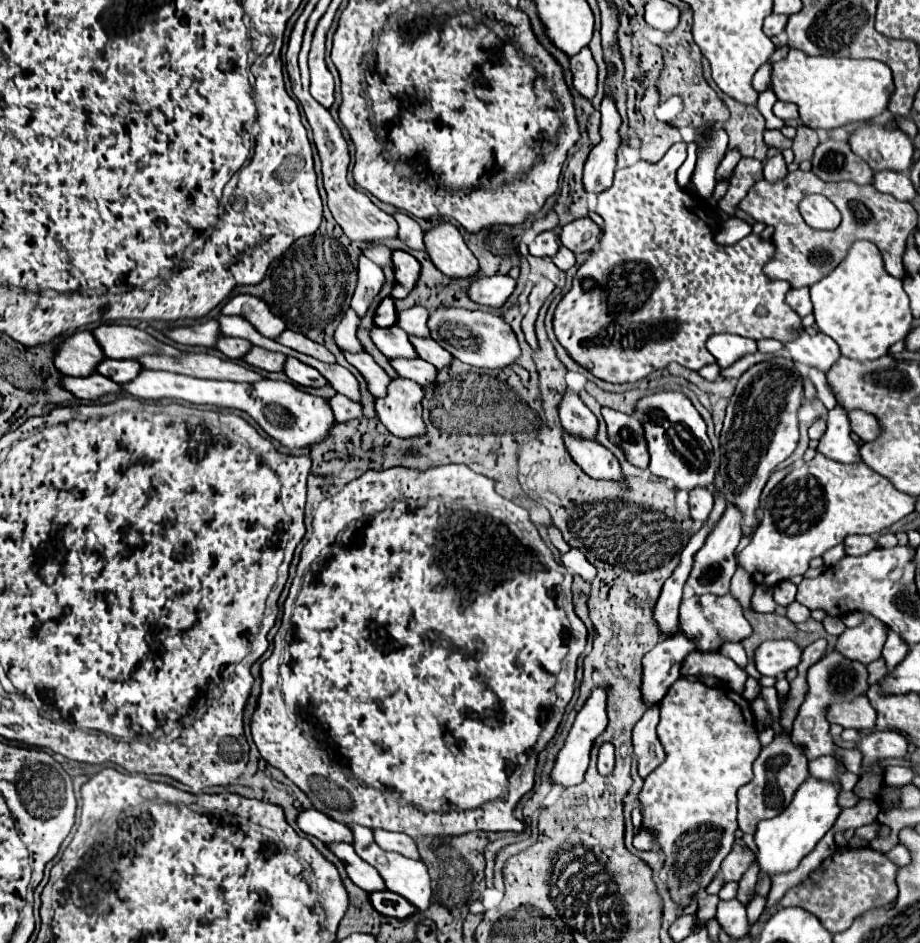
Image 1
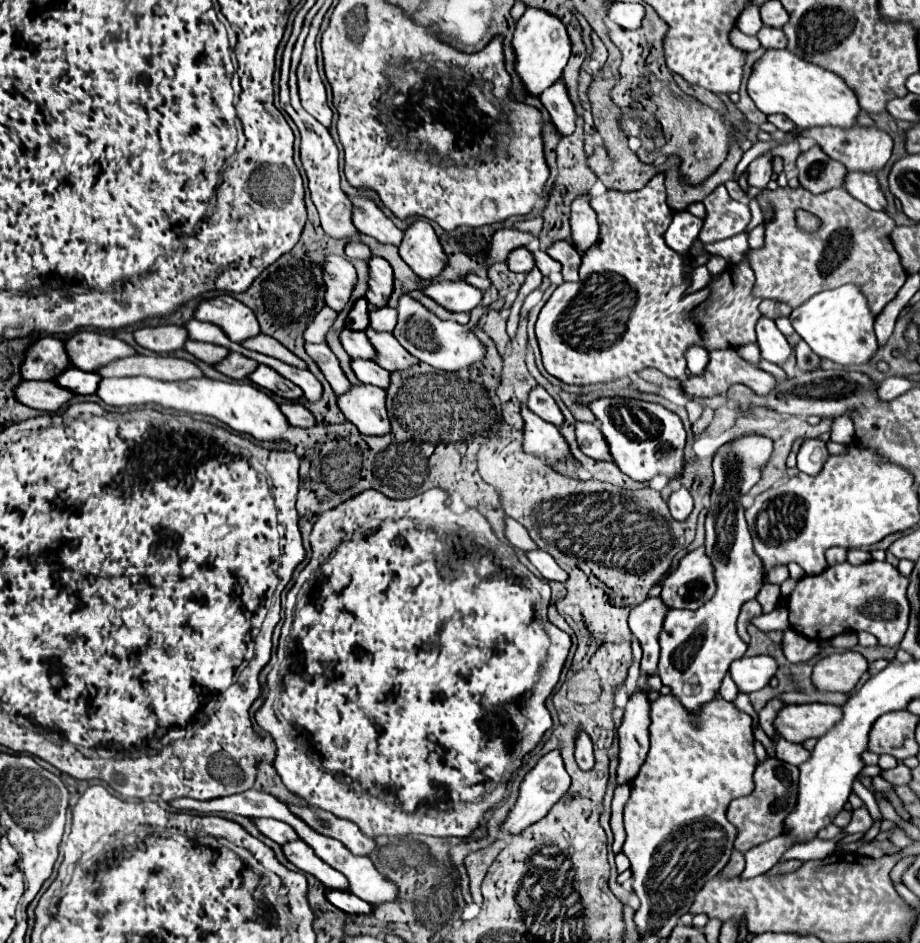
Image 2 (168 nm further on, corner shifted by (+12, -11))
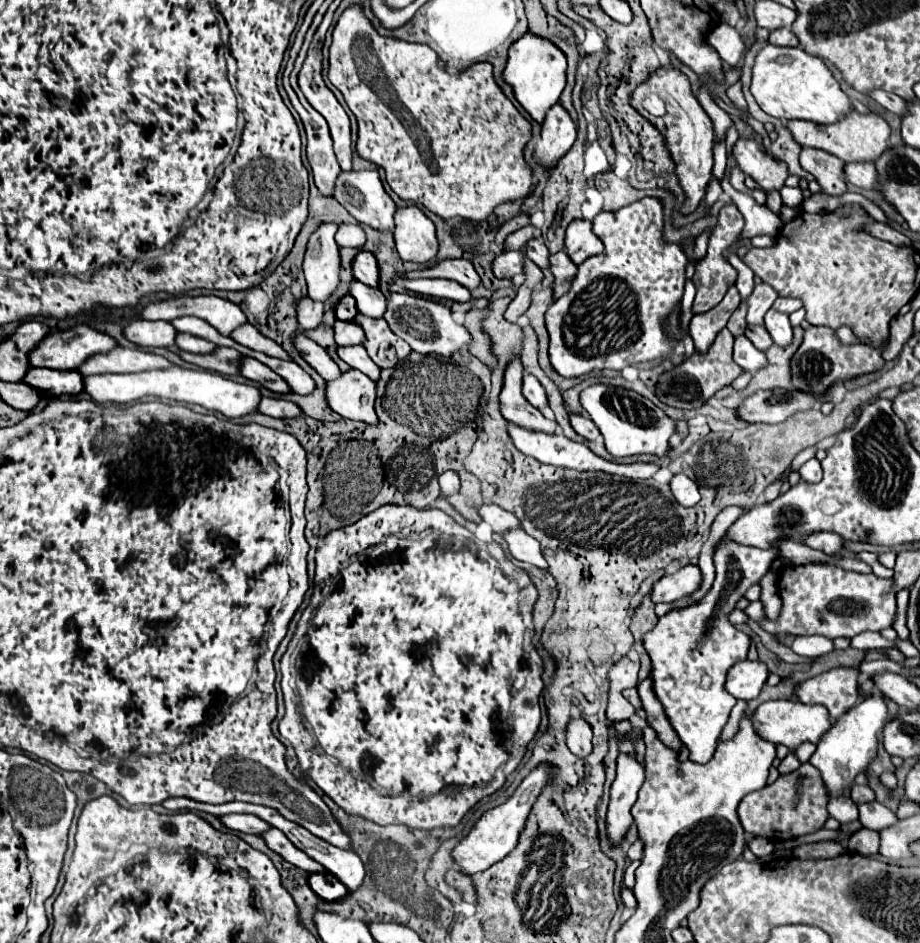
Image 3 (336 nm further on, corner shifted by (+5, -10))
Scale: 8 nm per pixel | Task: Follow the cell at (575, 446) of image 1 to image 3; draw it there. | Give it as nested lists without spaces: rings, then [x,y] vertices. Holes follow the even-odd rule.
[[[515,359],[505,369],[503,391],[501,391],[503,417],[519,427],[527,427],[529,431],[543,431],[547,435],[557,433],[559,431],[557,421],[551,421],[547,417],[539,415],[539,409],[531,407],[531,403],[527,403],[527,399],[523,399],[521,381],[523,381],[523,367],[521,367],[521,361]]]

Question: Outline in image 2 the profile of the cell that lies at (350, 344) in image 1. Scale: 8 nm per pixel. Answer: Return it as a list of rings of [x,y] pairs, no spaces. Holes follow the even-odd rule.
[[[324,306],[324,308],[308,322],[308,326],[306,326],[306,330],[304,330],[304,340],[306,340],[306,342],[314,342],[314,344],[324,344],[324,342],[326,342],[324,336],[326,336],[326,332],[330,330],[330,326],[334,324],[334,320],[336,320],[336,312],[334,312],[332,308]]]

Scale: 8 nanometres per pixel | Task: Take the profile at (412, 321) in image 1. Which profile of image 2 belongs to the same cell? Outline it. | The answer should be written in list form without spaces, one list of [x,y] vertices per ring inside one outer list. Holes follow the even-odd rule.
[[[390,306],[370,308],[368,316],[370,316],[370,326],[376,328],[378,332],[392,332],[392,328],[396,324],[396,310]]]

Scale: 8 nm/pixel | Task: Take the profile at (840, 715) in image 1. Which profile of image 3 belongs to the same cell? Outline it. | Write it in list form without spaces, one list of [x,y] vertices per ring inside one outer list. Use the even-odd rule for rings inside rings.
[[[793,699],[767,701],[767,703],[763,703],[755,709],[755,715],[751,719],[753,719],[755,731],[759,733],[759,737],[763,737],[767,741],[773,741],[773,743],[783,743],[791,751],[795,751],[805,741],[817,743],[819,737],[823,735],[823,731],[827,731],[831,727],[827,707],[823,707],[823,705],[805,705],[805,703],[799,703],[799,701],[793,701]]]

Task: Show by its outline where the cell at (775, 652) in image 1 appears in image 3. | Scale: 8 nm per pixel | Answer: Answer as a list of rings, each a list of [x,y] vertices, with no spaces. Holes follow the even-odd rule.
[[[739,661],[727,675],[727,691],[737,699],[755,699],[769,677],[769,669],[763,661]]]

